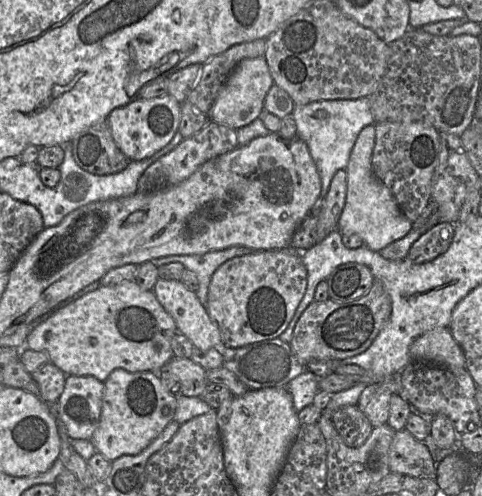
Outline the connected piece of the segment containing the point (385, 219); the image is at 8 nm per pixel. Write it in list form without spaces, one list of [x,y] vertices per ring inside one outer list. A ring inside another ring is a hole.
[[[368,125],[360,131],[345,168],[346,200],[337,230],[342,235],[358,235],[364,246],[378,252],[405,237],[412,229],[412,222],[402,213],[391,191],[373,173],[371,156],[374,144],[375,127]]]

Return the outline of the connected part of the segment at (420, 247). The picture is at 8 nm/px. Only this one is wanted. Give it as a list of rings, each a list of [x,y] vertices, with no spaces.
[[[440,222],[412,244],[406,258],[415,264],[430,262],[448,250],[453,236],[454,224]]]

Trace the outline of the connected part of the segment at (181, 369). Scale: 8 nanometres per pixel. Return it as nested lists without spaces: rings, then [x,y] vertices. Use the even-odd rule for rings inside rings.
[[[173,357],[163,369],[175,377],[183,396],[199,397],[208,384],[206,370],[191,359]]]

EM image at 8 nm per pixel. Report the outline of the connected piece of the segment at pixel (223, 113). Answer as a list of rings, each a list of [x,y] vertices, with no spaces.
[[[264,57],[241,60],[221,87],[208,113],[209,120],[235,130],[249,125],[263,112],[264,99],[272,85],[273,79]]]

